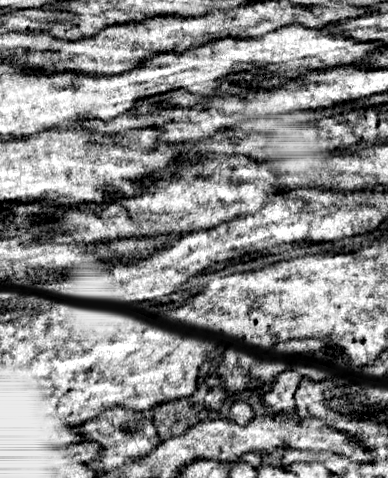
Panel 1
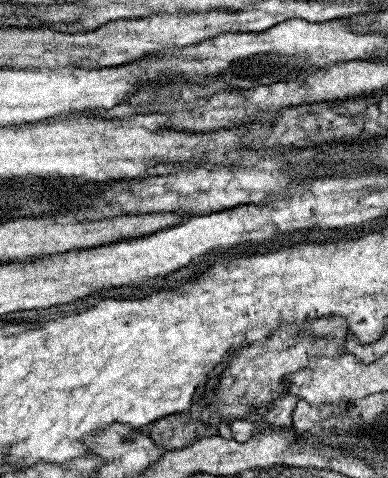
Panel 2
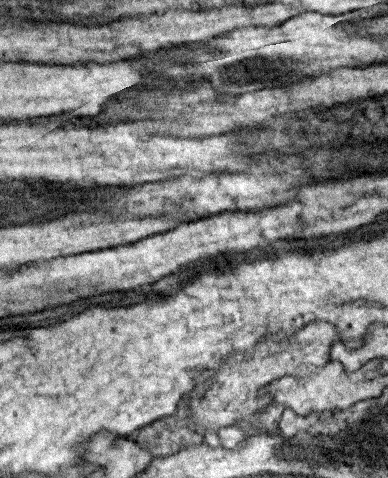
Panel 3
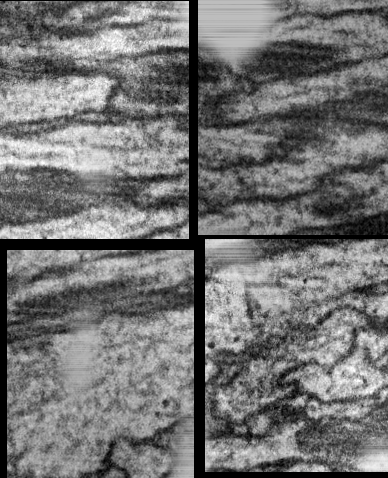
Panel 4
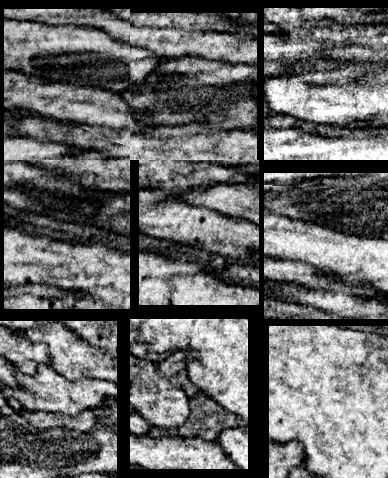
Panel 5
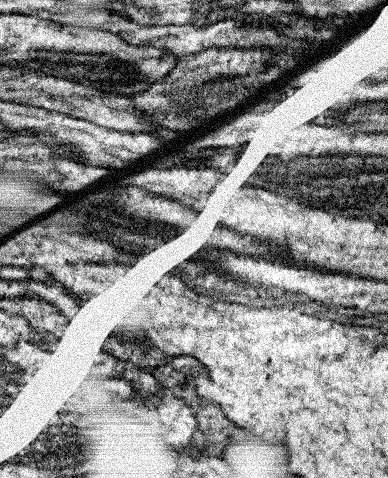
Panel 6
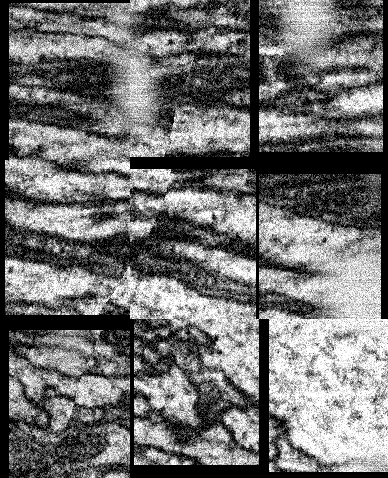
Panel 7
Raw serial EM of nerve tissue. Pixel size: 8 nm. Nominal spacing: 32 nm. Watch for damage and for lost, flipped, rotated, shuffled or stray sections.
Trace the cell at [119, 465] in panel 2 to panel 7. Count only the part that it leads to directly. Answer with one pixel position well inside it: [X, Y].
[251, 427]

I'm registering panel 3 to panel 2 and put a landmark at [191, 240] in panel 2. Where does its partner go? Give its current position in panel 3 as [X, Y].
[177, 247]

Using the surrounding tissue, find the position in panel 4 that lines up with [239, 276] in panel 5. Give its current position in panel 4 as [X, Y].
[177, 298]

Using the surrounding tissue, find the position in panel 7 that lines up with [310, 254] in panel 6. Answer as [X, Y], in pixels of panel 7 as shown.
[309, 260]

